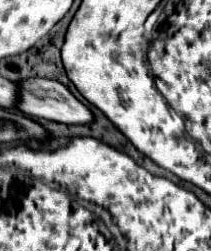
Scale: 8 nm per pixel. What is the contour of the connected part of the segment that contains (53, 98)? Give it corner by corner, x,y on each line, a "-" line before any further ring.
27,79
21,83
17,105
25,115
43,117
65,125
89,125
93,113
55,79

